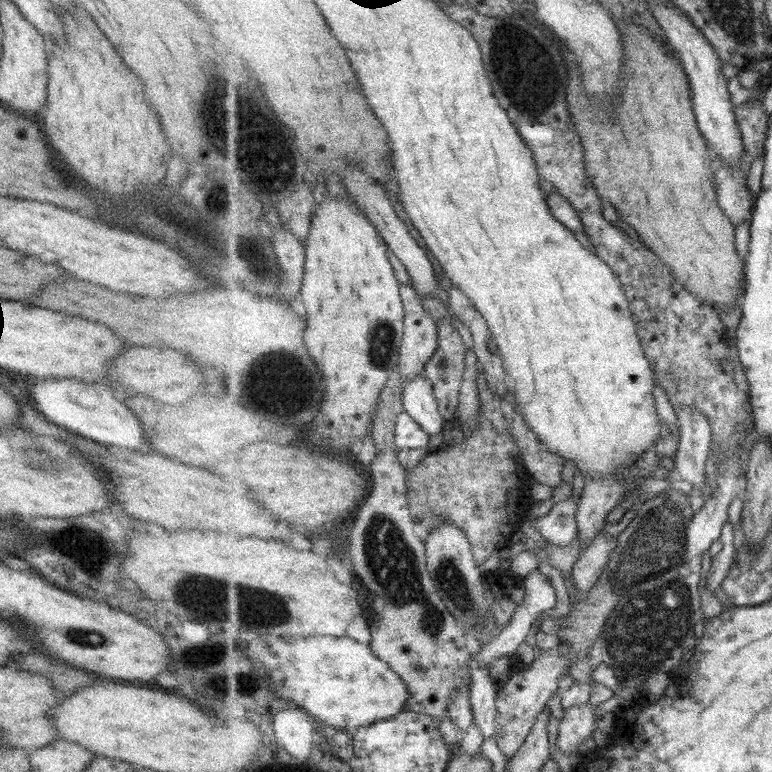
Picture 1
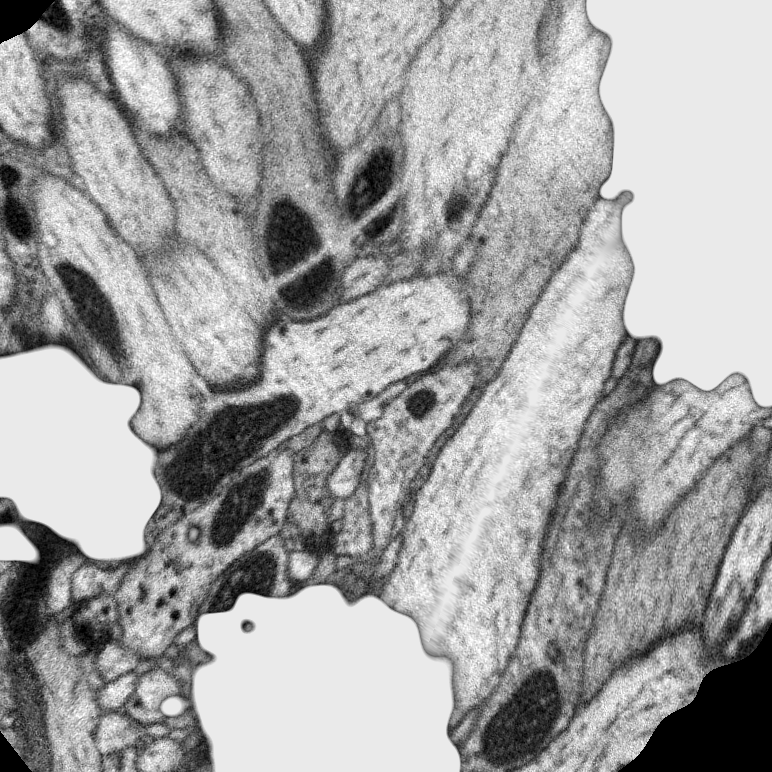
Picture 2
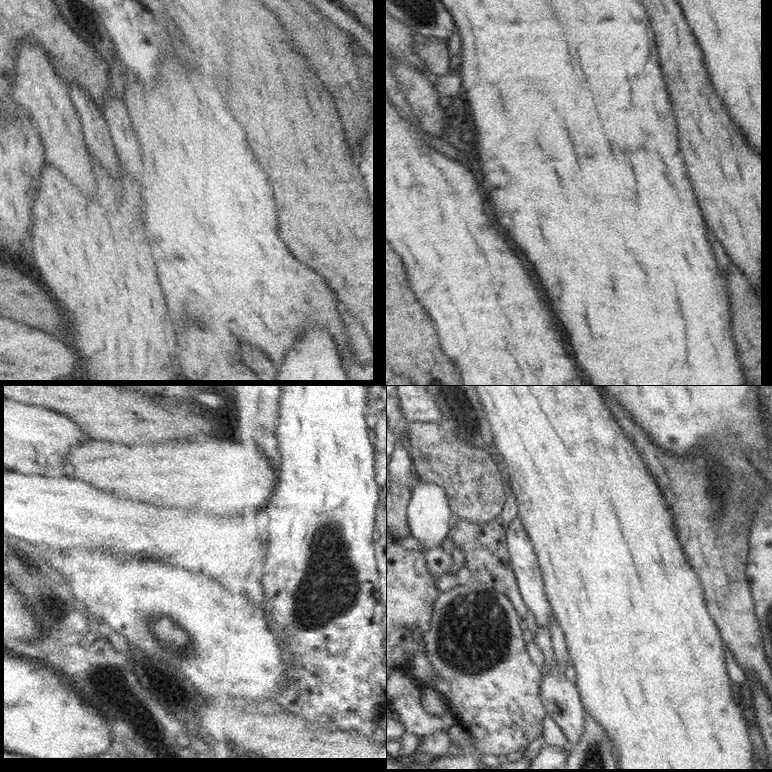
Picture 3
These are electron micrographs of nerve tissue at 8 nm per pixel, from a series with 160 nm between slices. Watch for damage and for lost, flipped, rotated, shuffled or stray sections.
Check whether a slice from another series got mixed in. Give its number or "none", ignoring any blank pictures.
none

